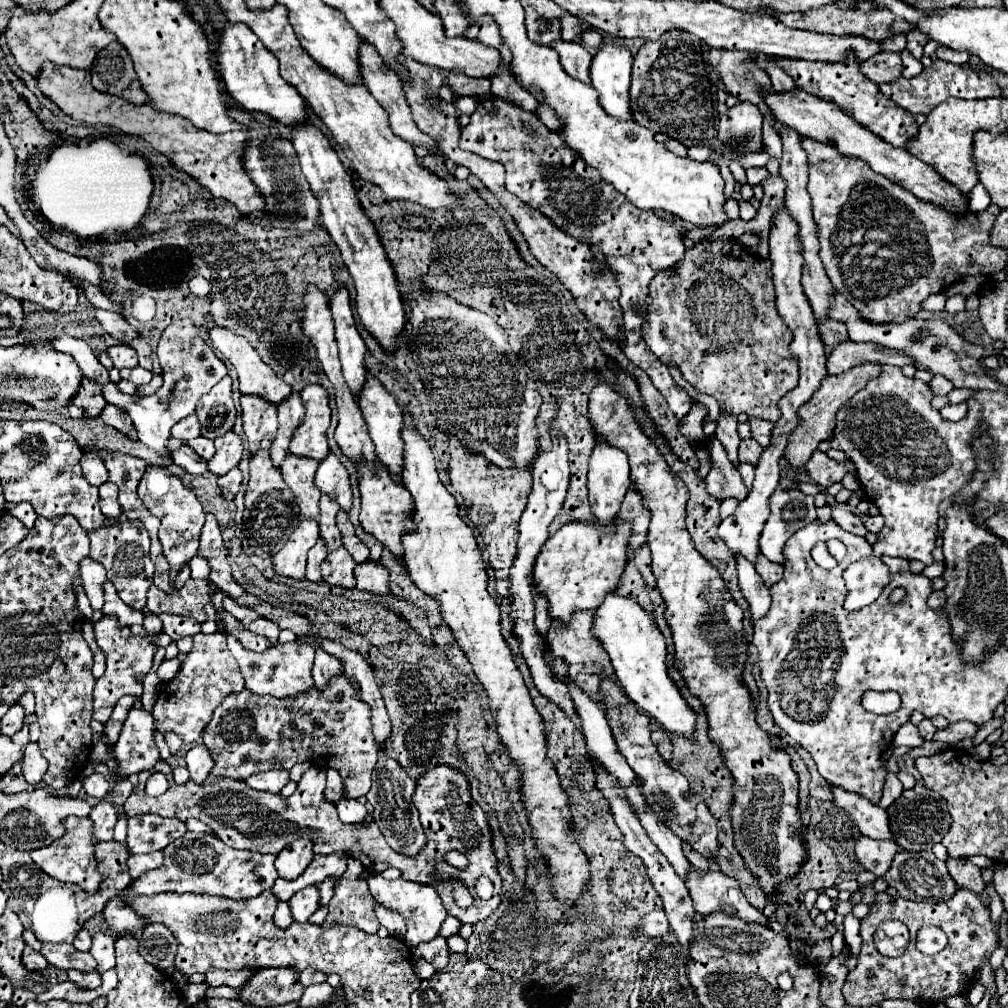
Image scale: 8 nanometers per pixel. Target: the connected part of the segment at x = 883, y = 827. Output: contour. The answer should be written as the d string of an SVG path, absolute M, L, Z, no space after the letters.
M833 787L833 801L837 807L845 809L855 821L859 831L871 839L895 839L889 829L889 815L879 805L871 803L869 799L861 799L855 793L845 793L843 789Z

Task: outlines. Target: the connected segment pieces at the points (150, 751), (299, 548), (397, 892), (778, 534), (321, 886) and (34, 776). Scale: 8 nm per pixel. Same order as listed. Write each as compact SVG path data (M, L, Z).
M131 709L125 719L121 737L113 749L119 779L129 777L131 773L147 771L161 759L159 749L153 741L153 733L153 715L145 709Z
M301 521L293 535L289 537L287 545L273 557L273 569L281 577L301 581L305 577L305 563L307 553L319 539L317 521Z
M373 873L367 879L369 883L369 893L373 895L373 899L383 905L385 909L391 911L401 911L401 917L407 923L407 933L404 937L404 943L407 947L416 947L421 942L428 942L437 937L437 931L441 927L441 923L447 917L447 911L441 903L441 897L437 895L437 891L429 885L419 885L415 881L407 881L407 879L397 879L397 881L385 881L381 875Z
M775 489L769 499L771 515L759 539L761 553L773 561L783 563L785 541L811 521L815 521L815 501L799 489Z
M325 879L323 883L317 883L315 887L317 887L317 891L319 891L319 907L323 907L323 905L327 905L329 903L329 899L333 897L333 879Z
M29 743L23 755L23 777L27 783L31 785L39 785L43 775L47 769L47 761L45 757L41 757L41 751L37 747L37 743Z

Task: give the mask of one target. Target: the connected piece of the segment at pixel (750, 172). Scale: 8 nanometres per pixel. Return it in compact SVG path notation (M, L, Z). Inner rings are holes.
M753 167L753 169L747 169L747 179L749 179L749 185L751 185L751 187L759 185L767 175L769 175L769 173L767 173L765 167Z

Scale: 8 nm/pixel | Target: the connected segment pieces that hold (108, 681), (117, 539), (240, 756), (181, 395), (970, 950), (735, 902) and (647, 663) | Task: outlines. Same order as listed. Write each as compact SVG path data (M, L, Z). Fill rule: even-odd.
M103 615L93 627L95 627L97 645L101 647L101 651L107 657L107 669L105 669L103 677L97 679L97 683L95 683L93 719L101 721L101 723L107 723L111 713L113 713L113 707L117 705L117 701L123 695L133 695L133 697L141 699L141 695L143 695L141 681L153 665L153 655L157 651L157 635L159 633L147 633L143 637L135 637L129 627L121 627L117 623L115 615Z
M121 521L119 525L103 525L95 531L89 531L91 553L89 557L99 561L105 571L107 579L113 581L119 597L137 611L143 611L147 605L147 591L153 585L153 563L149 559L149 535L141 521Z
M347 677L333 681L325 693L309 689L297 701L257 697L255 693L233 693L221 703L211 723L205 727L203 745L209 749L217 777L247 779L257 771L291 769L295 763L309 761L321 769L337 769L343 779L343 797L359 799L371 787L371 771L377 763L377 743L371 733L371 713L363 701L357 701L357 689Z
M179 319L163 331L161 339L159 339L159 347L157 347L157 357L159 357L159 363L161 363L161 369L163 369L163 385L153 395L147 395L147 397L125 395L111 381L101 387L101 393L103 393L107 403L123 409L131 417L131 421L133 421L133 425L139 433L141 443L155 449L163 457L171 459L171 453L165 449L167 439L173 435L175 439L187 443L187 441L201 435L197 415L191 415L191 413L195 413L195 405L201 399L201 395L209 393L211 387L227 375L227 367L215 355L215 351L199 337L197 327L193 325L191 319L187 319L187 321Z
M959 889L957 897L951 897L945 903L915 903L903 897L891 897L887 893L877 893L873 905L865 919L861 919L861 953L855 969L849 971L843 987L843 997L849 1005L877 1005L883 999L907 999L907 1001L943 1001L949 995L965 995L967 987L975 979L975 973L981 965L983 957L989 957L999 941L995 935L995 927L989 917L989 909L981 903L977 893L969 893L969 889ZM885 919L897 919L905 923L911 931L909 949L895 959L881 957L877 947L873 945L873 929ZM933 923L945 931L949 937L947 947L937 955L923 955L915 949L917 931Z
M691 867L685 883L693 899L693 907L701 915L725 911L751 923L763 925L767 921L763 913L757 913L757 909L753 909L745 901L745 895L741 893L737 881L733 881L733 877L727 877L721 871L707 869L705 873L699 873L695 867Z
M615 591L605 597L599 609L593 615L593 637L601 643L601 647L611 657L611 665L619 683L623 685L627 697L641 709L645 709L659 725L667 731L679 735L693 735L697 715L687 707L679 689L667 675L667 649L665 639L659 633L653 619L645 613L645 609L631 597L621 597Z

